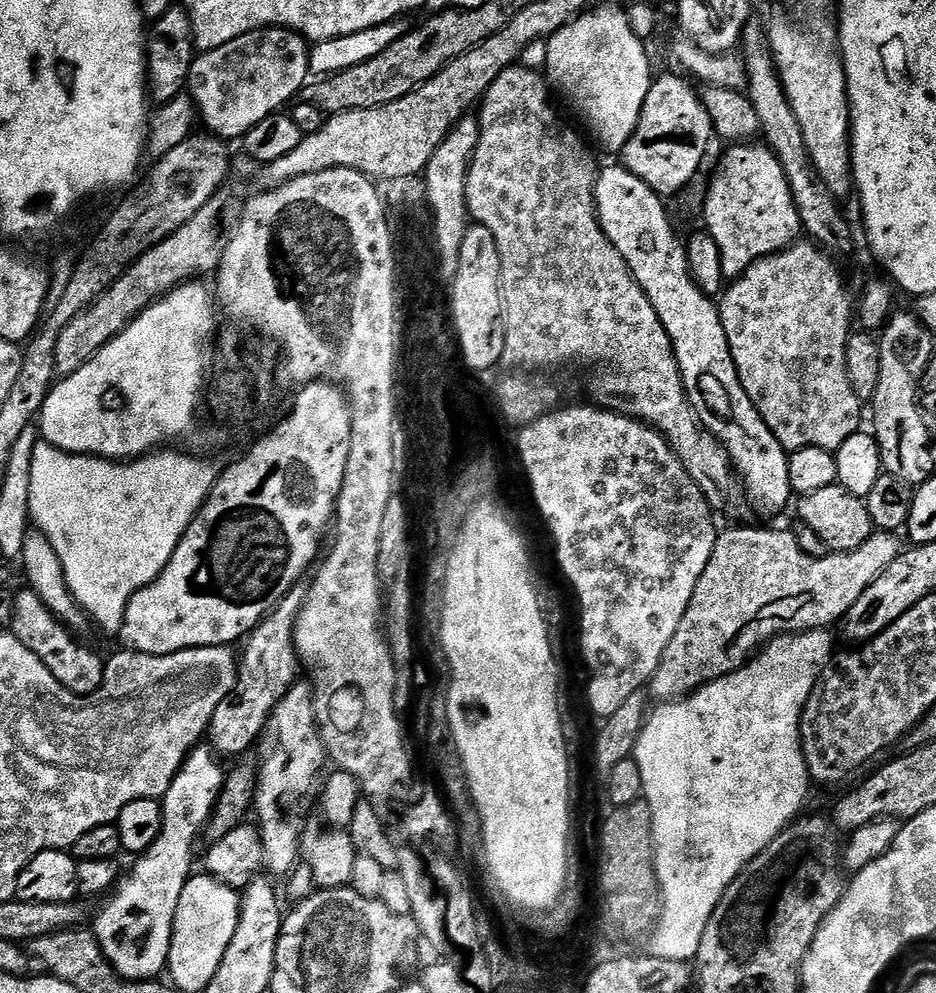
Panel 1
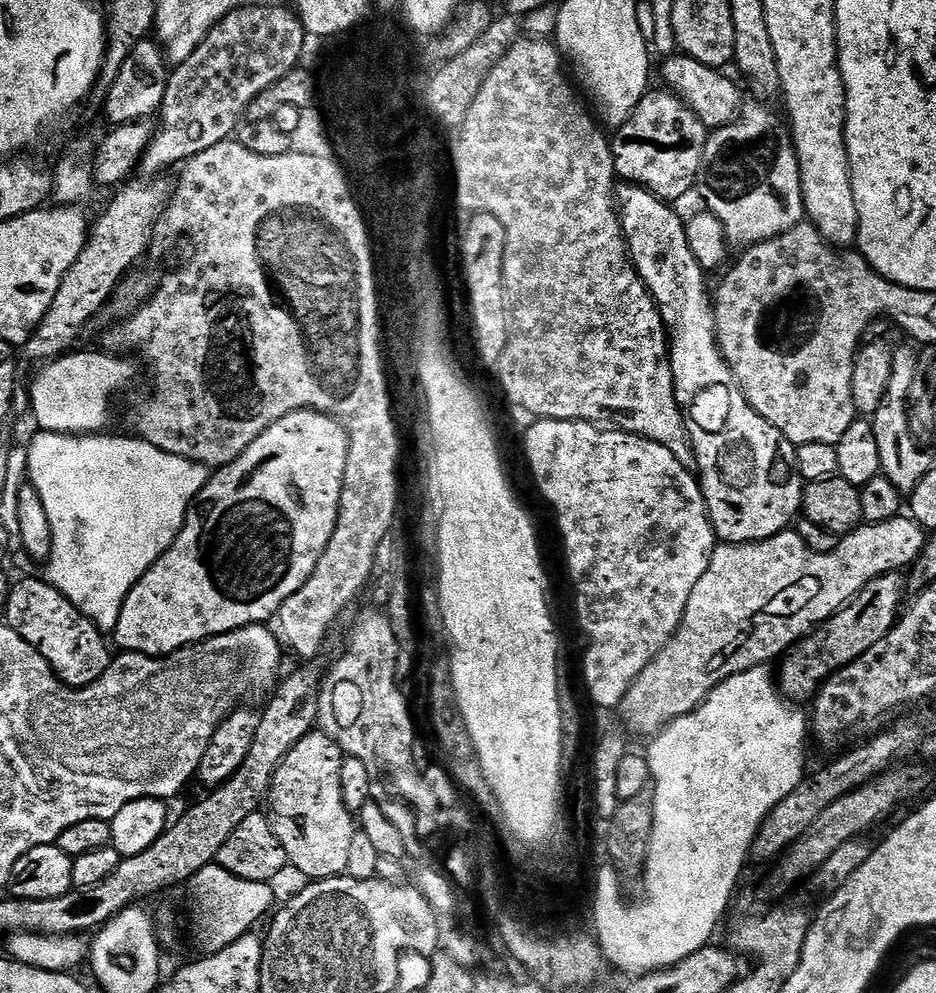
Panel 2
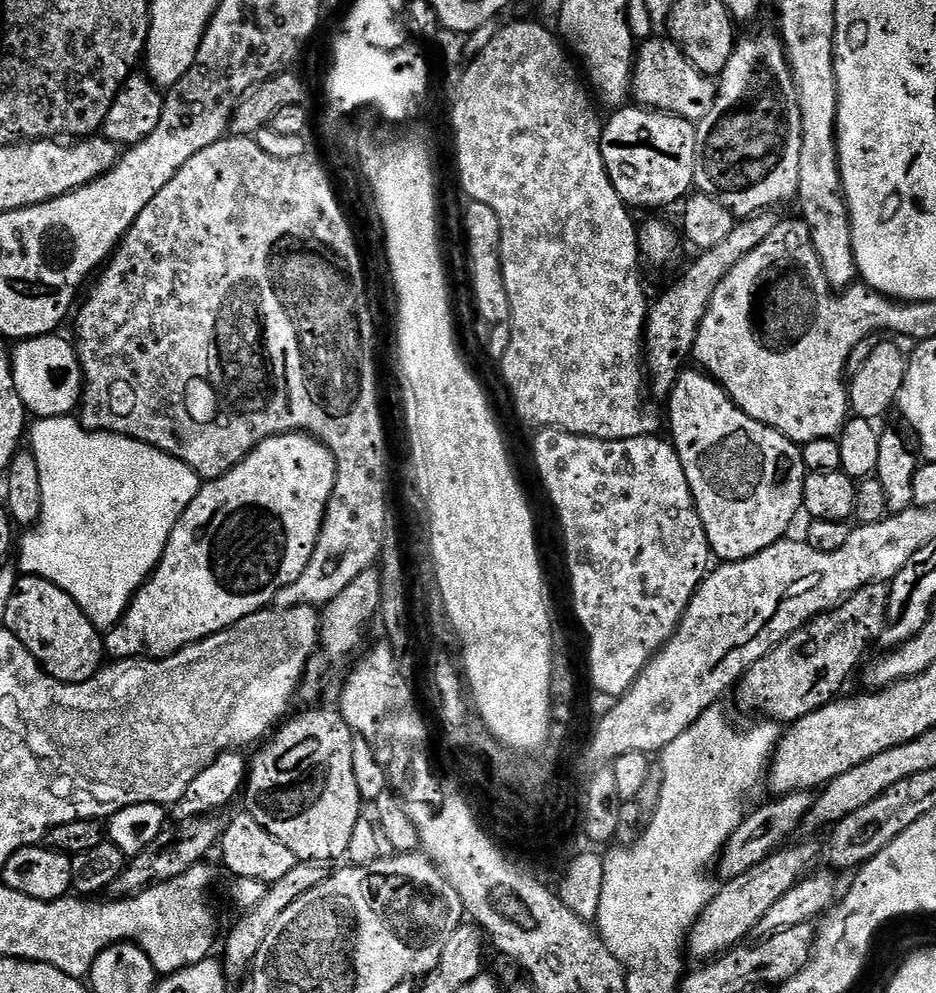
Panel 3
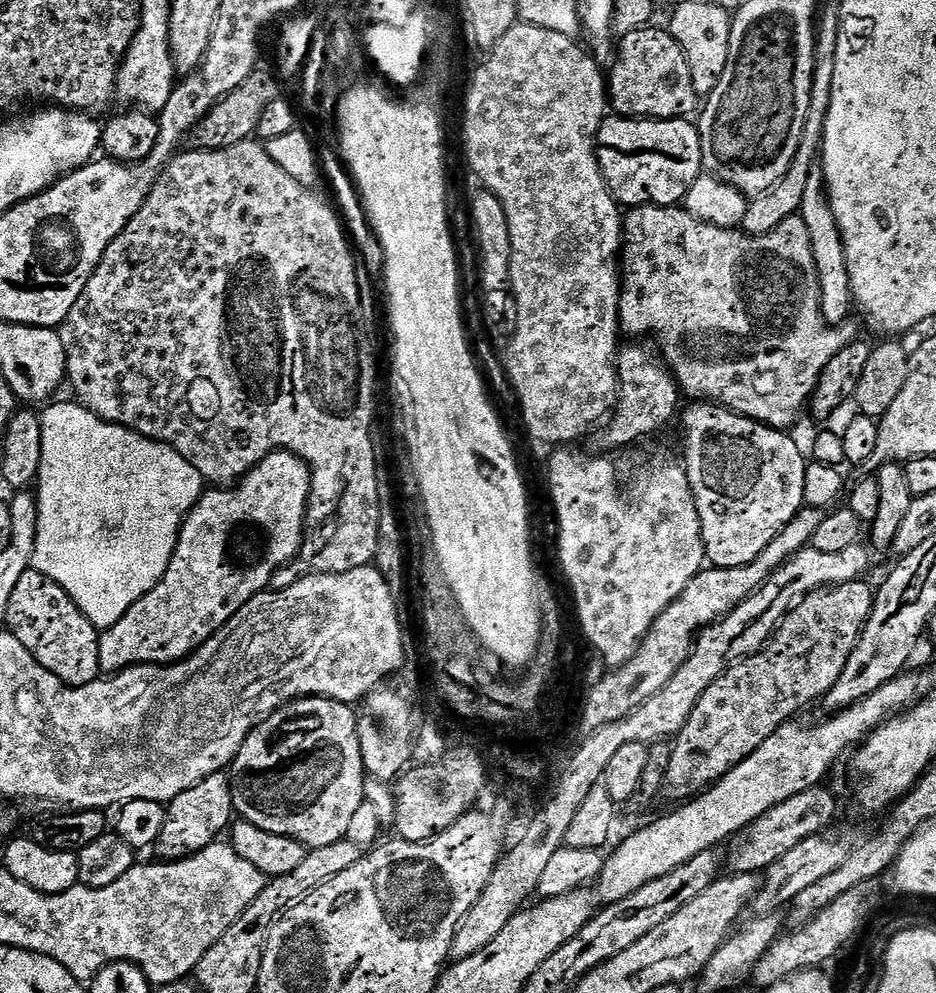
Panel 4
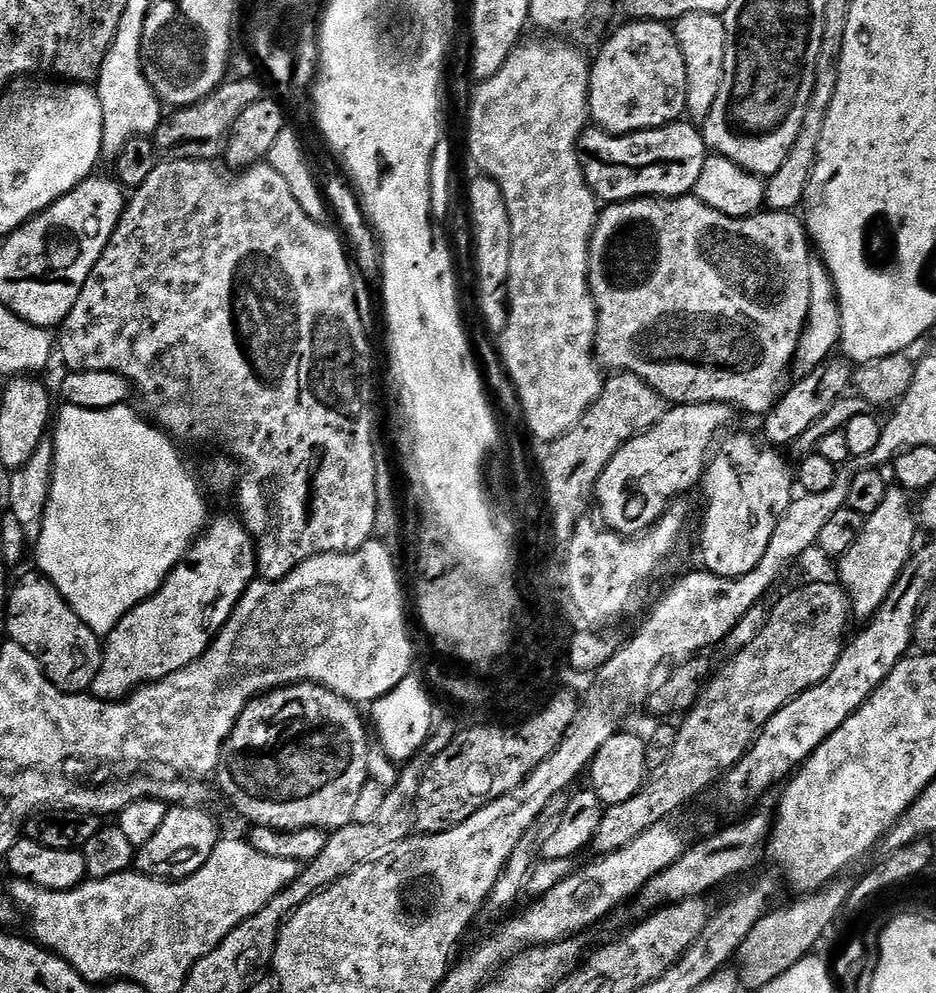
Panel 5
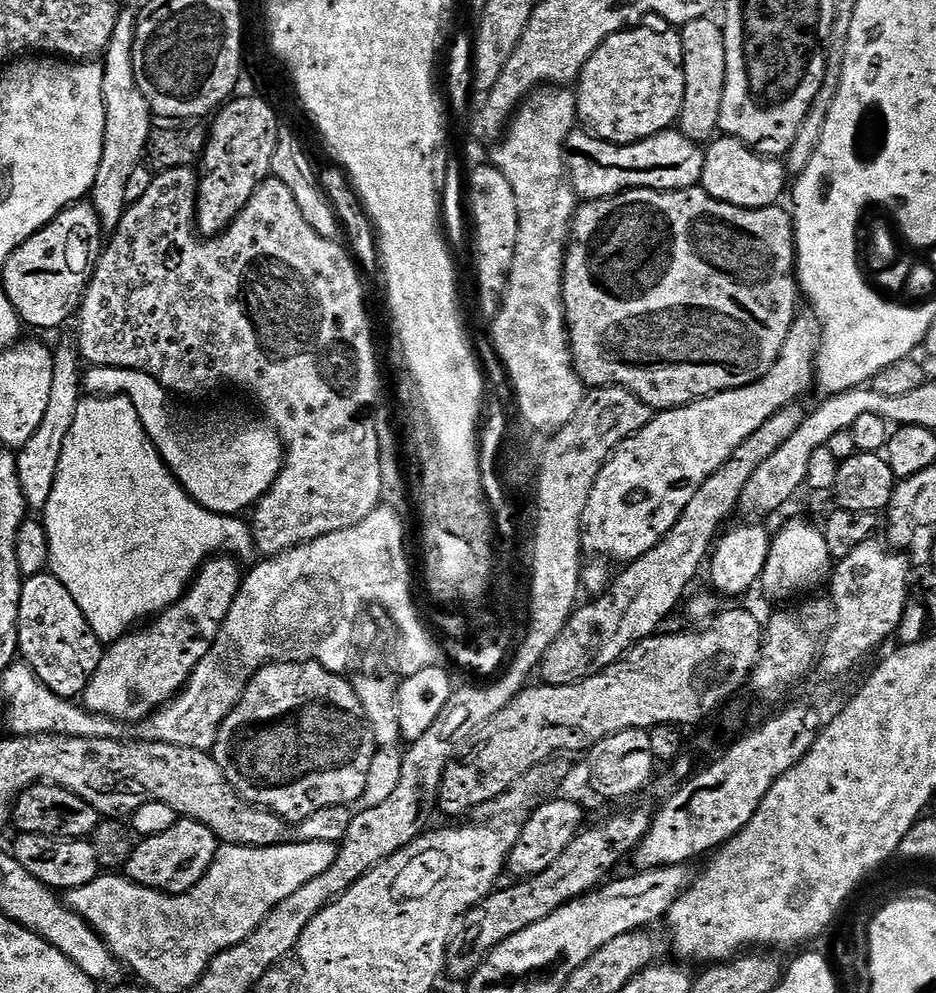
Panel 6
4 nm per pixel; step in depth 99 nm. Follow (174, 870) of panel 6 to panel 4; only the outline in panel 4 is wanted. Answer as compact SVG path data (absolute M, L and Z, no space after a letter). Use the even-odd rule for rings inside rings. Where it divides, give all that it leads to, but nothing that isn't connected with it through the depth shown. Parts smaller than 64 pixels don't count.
M224 772L208 775L190 790L183 791L168 801L162 834L154 845L155 859L160 862L182 860L213 844L219 839L219 833L231 825L234 811L229 775Z

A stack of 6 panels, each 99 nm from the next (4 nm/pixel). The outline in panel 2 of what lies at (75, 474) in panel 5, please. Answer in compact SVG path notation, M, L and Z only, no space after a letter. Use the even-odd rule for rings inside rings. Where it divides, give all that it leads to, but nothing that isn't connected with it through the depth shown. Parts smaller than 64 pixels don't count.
M37 431L37 436L33 438L32 445L26 448L28 454L28 475L27 479L38 490L42 498L42 506L46 506L46 518L50 518L50 530L52 531L52 555L46 561L48 573L47 579L64 595L74 607L86 618L90 618L92 623L105 634L115 633L118 626L118 614L124 605L124 599L130 594L133 586L142 579L146 570L158 562L158 558L174 542L174 538L182 530L184 519L188 513L188 508L192 505L196 495L206 486L210 472L203 464L195 464L181 456L166 454L166 450L158 450L158 446L150 446L150 442L128 436L63 436L60 432Z

